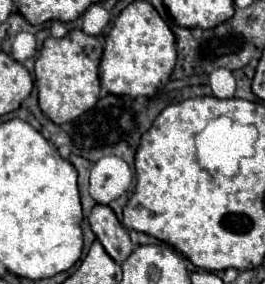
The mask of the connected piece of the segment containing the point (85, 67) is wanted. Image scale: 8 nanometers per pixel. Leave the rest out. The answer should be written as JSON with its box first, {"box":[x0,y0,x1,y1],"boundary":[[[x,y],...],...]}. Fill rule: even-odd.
{"box":[36,29,104,123],"boundary":[[[74,29],[66,33],[62,39],[48,37],[40,49],[40,57],[36,61],[36,83],[40,109],[54,123],[68,123],[82,113],[90,111],[100,97],[100,79],[98,65],[102,57],[104,41],[100,37],[84,35],[84,31]]]}

